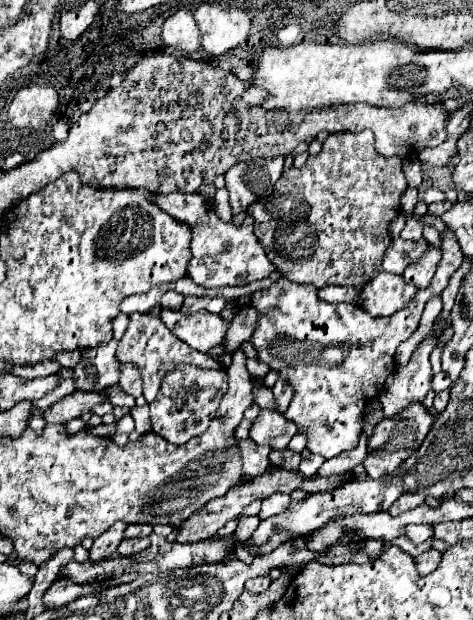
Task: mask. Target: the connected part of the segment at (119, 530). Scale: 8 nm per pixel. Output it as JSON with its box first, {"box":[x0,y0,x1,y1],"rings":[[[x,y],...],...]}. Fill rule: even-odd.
{"box":[90,520,126,560],"rings":[[[120,520],[118,524],[112,524],[102,536],[98,536],[90,548],[90,560],[102,560],[102,556],[110,556],[110,552],[116,552],[118,544],[124,538],[126,524]]]}

